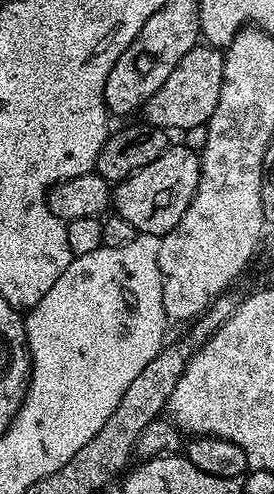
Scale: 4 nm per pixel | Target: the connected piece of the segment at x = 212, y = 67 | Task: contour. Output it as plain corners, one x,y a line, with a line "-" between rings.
199,43
194,46
180,63
176,63
176,71
168,75
164,87
148,99
144,106
145,124
155,125
157,129
167,131
185,131
197,125
206,125
220,103
220,87
224,83
224,63
226,58
221,48
209,43

